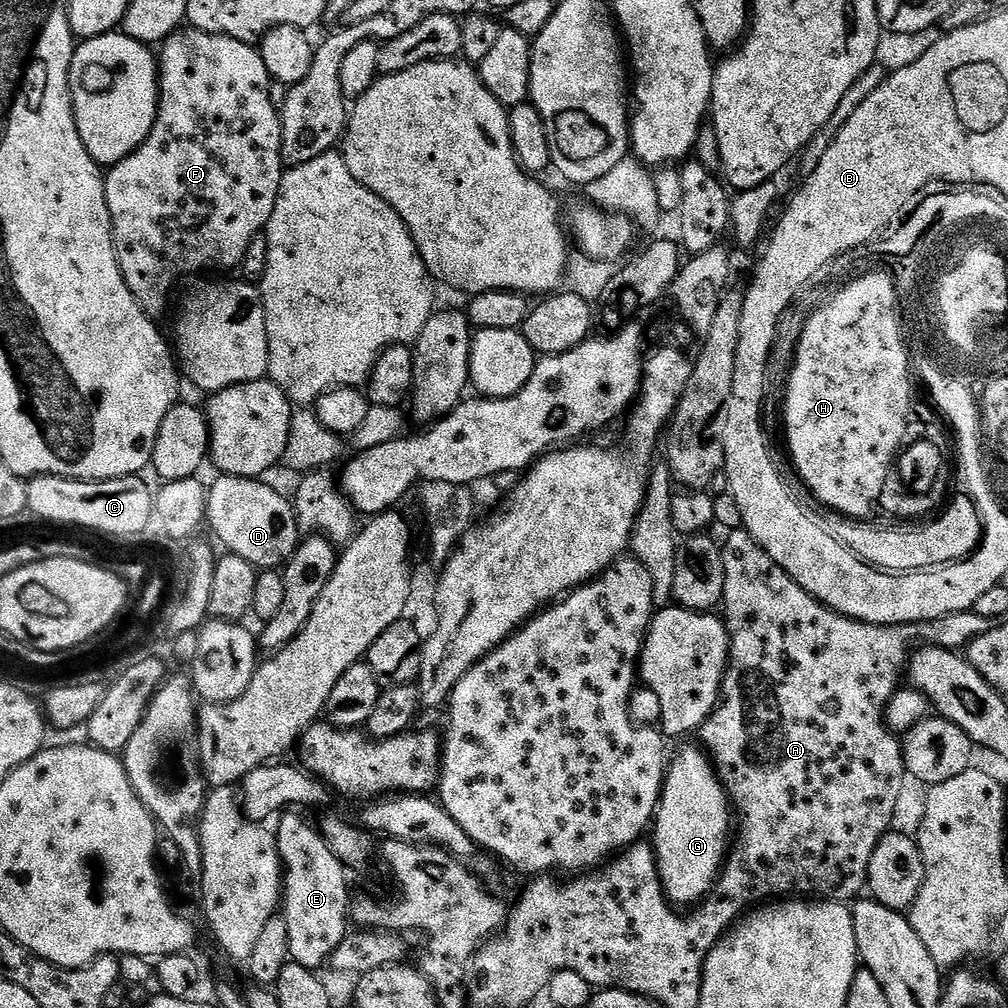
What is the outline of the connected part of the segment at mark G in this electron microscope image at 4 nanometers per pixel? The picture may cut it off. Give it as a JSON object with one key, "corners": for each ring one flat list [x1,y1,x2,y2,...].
{"corners":[[695,747,682,749,673,760,671,757,666,768,664,790,660,794,660,807,654,817,653,836,650,836,664,895,676,906,699,905,715,888,734,832,734,809,728,791,724,789,707,751]]}

